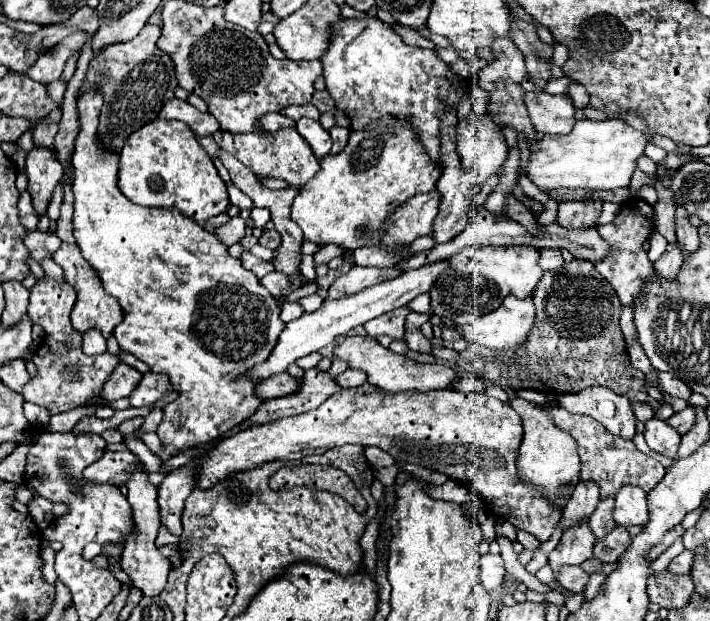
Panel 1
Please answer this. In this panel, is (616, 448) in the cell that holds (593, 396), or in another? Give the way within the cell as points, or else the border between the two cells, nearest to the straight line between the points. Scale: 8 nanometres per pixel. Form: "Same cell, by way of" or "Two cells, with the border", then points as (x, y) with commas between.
Two cells, with the border (556, 402), (564, 407), (566, 411), (590, 415), (590, 417), (604, 425), (610, 433), (632, 440)

